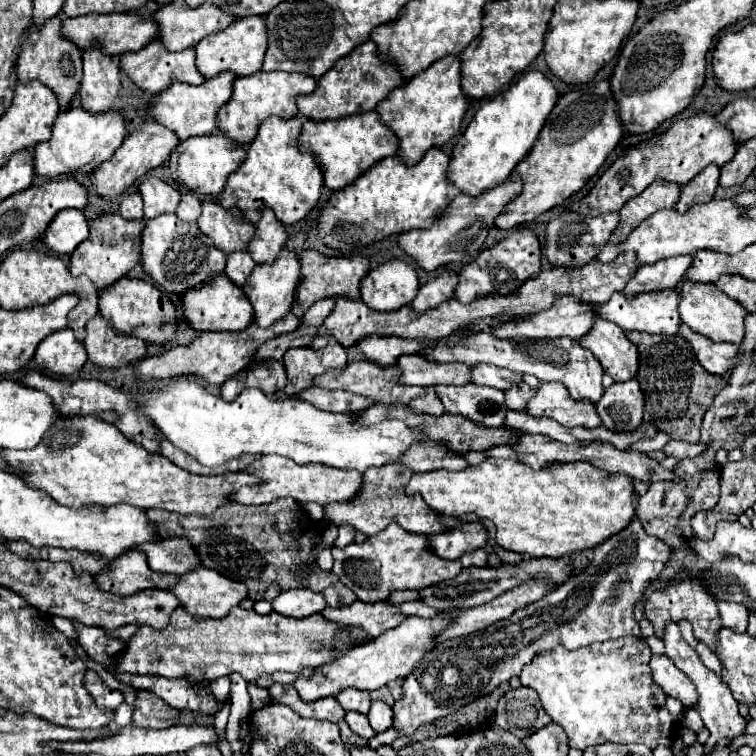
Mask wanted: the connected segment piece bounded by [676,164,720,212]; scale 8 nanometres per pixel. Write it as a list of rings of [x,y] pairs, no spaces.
[[[710,164],[696,178],[692,178],[688,184],[684,184],[676,210],[686,212],[688,208],[692,208],[696,204],[710,202],[716,192],[716,186],[718,186],[718,176],[720,176],[720,168],[716,164]]]

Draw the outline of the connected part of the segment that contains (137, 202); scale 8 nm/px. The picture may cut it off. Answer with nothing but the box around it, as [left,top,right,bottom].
[120,192,144,220]

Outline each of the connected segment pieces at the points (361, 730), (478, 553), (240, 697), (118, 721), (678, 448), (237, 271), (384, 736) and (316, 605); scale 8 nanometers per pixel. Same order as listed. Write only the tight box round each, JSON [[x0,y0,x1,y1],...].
[[344,712,376,738],[460,548,486,566],[226,673,252,752],[114,703,133,727],[662,440,704,460],[224,252,256,286],[368,728,396,750],[272,588,326,618]]

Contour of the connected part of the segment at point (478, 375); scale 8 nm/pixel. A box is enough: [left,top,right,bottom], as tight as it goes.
[470,364,522,390]

